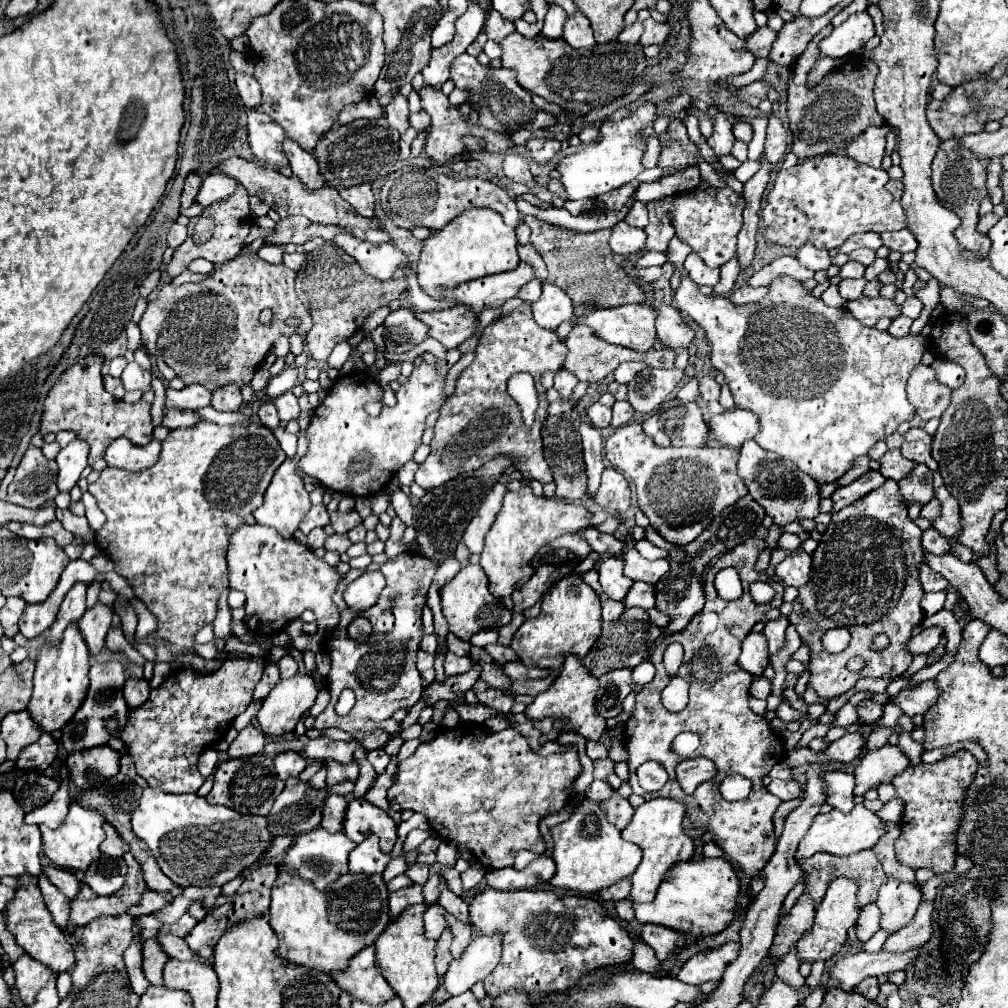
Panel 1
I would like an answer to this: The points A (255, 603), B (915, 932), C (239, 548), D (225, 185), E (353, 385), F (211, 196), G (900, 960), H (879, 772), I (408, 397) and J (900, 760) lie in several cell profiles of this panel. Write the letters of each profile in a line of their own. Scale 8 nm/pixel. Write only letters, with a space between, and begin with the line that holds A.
A C
B
D F
E I
G
H J

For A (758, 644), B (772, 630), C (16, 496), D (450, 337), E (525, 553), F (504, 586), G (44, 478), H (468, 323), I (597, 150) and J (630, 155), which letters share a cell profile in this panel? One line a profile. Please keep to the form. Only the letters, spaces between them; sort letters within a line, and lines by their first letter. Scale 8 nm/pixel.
A
B
C G
D H
E F
I J

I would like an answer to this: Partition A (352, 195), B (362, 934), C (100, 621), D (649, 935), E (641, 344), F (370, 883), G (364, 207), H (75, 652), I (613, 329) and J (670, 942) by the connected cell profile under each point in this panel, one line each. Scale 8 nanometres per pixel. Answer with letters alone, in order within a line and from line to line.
A G
B F
C
D J
E I
H

